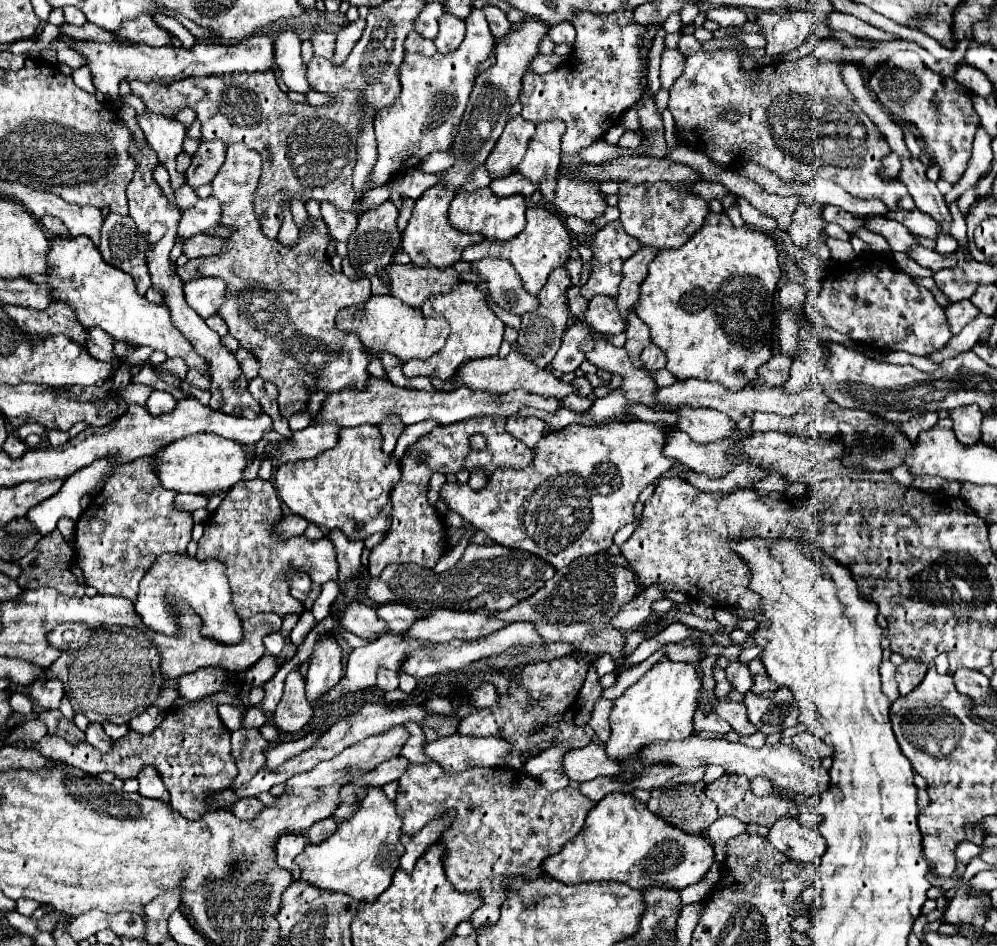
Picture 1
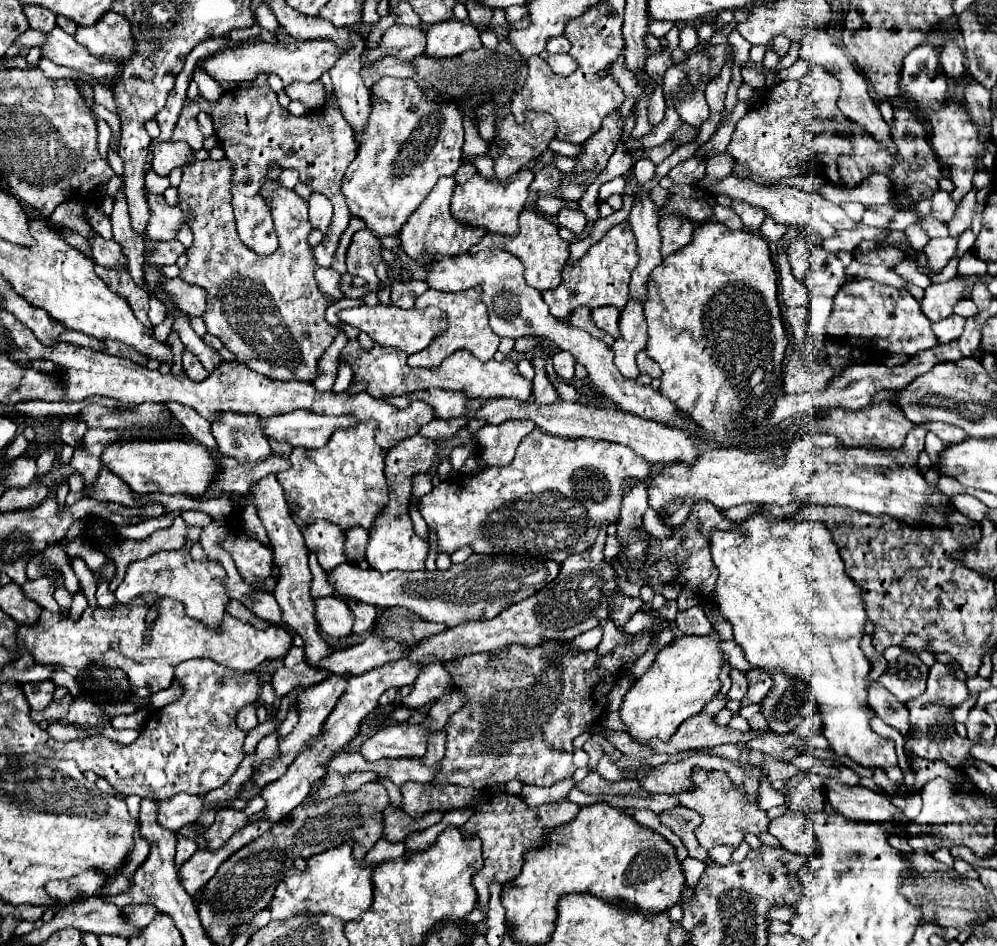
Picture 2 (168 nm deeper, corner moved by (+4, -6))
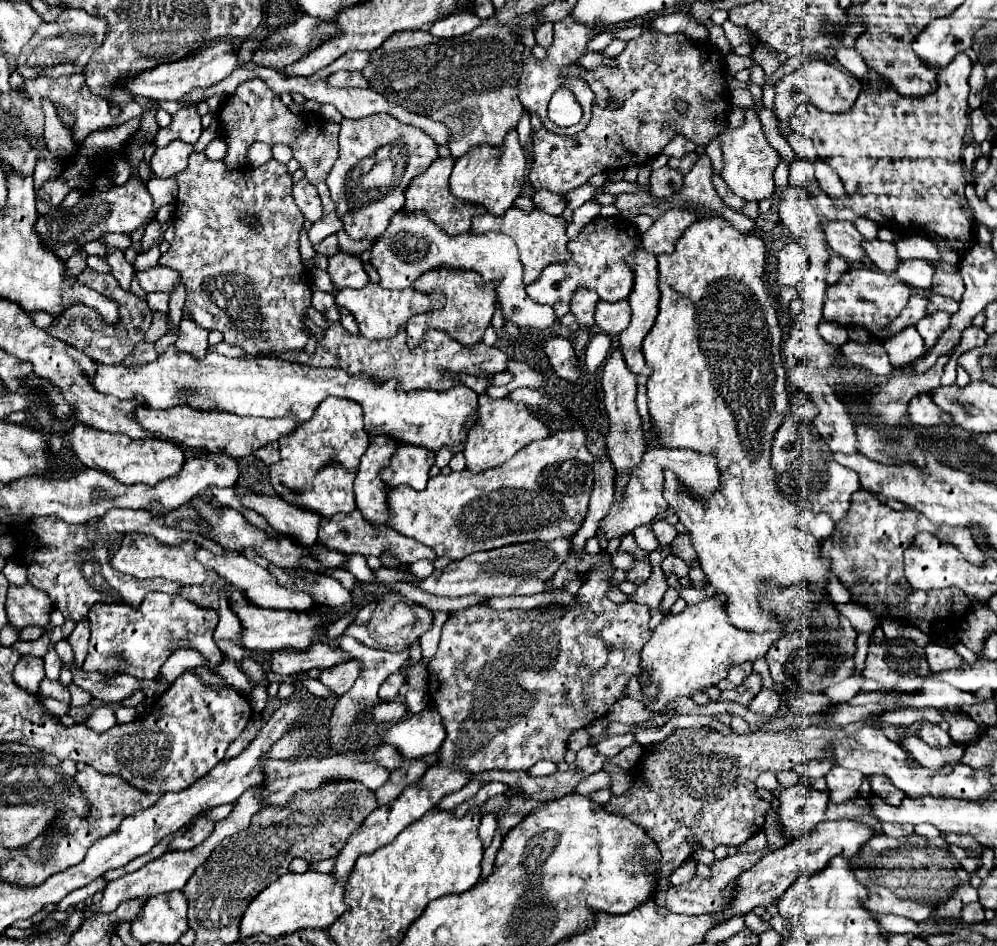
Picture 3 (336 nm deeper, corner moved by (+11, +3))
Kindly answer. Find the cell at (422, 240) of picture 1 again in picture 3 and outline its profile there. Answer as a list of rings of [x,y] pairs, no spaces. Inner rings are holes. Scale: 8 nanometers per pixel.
[[[437,158],[427,170],[425,174],[417,176],[417,180],[413,180],[413,184],[409,184],[409,188],[405,190],[405,214],[423,214],[429,220],[433,220],[443,232],[447,232],[449,236],[459,236],[459,234],[467,234],[469,226],[471,226],[471,218],[479,216],[479,214],[487,214],[483,206],[473,206],[473,204],[465,204],[457,198],[453,198],[453,194],[449,192],[449,176],[453,170],[453,162],[455,158]]]

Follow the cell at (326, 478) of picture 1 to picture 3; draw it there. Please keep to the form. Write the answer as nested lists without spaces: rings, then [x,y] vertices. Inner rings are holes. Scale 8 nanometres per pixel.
[[[325,398],[313,418],[297,428],[295,436],[279,440],[281,460],[269,466],[269,478],[275,494],[297,508],[311,508],[323,518],[331,518],[339,512],[355,510],[353,478],[359,458],[369,446],[369,436],[363,428],[361,406],[353,400]]]

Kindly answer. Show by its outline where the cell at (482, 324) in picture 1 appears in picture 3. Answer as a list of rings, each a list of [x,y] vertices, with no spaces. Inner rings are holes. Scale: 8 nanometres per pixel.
[[[437,268],[433,272],[427,272],[413,284],[419,292],[441,292],[445,296],[445,306],[437,312],[427,312],[425,316],[415,316],[407,324],[407,344],[417,346],[427,330],[441,330],[447,332],[453,340],[459,340],[465,344],[479,344],[483,340],[485,330],[491,324],[491,316],[495,312],[495,296],[493,296],[493,284],[485,284],[477,272],[449,272],[449,268]]]

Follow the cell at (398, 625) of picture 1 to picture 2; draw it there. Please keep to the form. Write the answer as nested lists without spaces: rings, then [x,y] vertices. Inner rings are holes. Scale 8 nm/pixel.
[[[344,599],[344,601],[352,609],[352,615],[354,615],[352,633],[362,635],[362,633],[370,631],[374,627],[374,621],[376,621],[376,613],[378,613],[376,607],[364,605],[364,603],[358,603],[358,601],[348,601],[348,599]]]

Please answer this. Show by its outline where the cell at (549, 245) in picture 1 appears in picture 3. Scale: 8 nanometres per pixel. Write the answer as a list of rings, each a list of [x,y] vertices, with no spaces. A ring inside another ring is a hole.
[[[517,206],[509,208],[505,216],[491,216],[491,214],[483,214],[483,216],[477,216],[473,218],[473,224],[471,224],[471,234],[485,234],[485,232],[503,232],[507,236],[511,236],[519,248],[519,256],[521,256],[521,262],[525,266],[525,284],[531,284],[535,282],[543,268],[549,266],[549,264],[559,264],[559,262],[565,262],[569,260],[569,254],[565,252],[567,248],[567,234],[565,234],[565,226],[567,222],[561,218],[561,216],[551,216],[543,210],[533,210],[533,212],[525,212]]]

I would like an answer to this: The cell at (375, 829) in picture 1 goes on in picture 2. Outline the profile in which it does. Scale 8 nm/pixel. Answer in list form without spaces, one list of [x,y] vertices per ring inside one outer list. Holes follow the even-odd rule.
[[[344,843],[340,847],[310,857],[308,869],[302,873],[292,867],[278,883],[276,893],[268,903],[268,909],[272,913],[272,921],[286,921],[288,917],[294,915],[328,913],[348,923],[360,919],[360,915],[370,905],[372,905],[372,865],[358,863],[352,857],[352,843]]]

